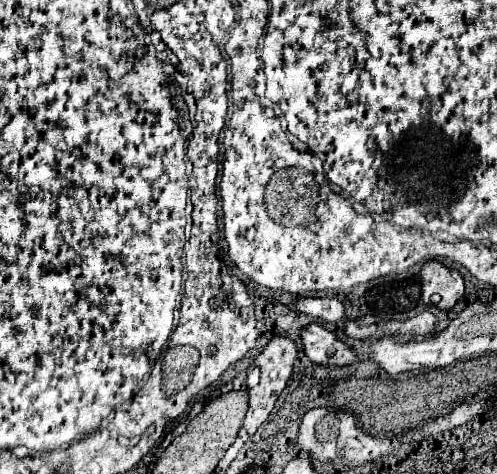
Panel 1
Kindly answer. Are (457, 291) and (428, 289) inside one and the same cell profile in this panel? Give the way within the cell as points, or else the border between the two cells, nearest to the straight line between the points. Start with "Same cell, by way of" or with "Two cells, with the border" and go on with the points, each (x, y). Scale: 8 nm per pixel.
Same cell, by way of (442, 289)

